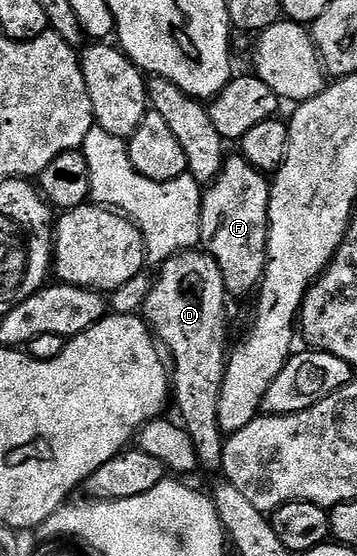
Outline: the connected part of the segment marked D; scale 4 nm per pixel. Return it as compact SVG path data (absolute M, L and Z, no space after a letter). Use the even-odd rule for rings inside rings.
M195 249L177 254L170 260L161 264L160 275L157 274L152 284L147 303L144 304L143 314L156 339L174 354L174 367L170 371L170 385L174 405L180 411L180 418L185 429L191 436L196 451L196 459L199 470L210 475L217 476L224 468L224 434L218 423L218 399L222 379L225 376L225 367L228 358L228 329L226 327L226 299L228 292L225 287L224 276L214 258L207 252Z

